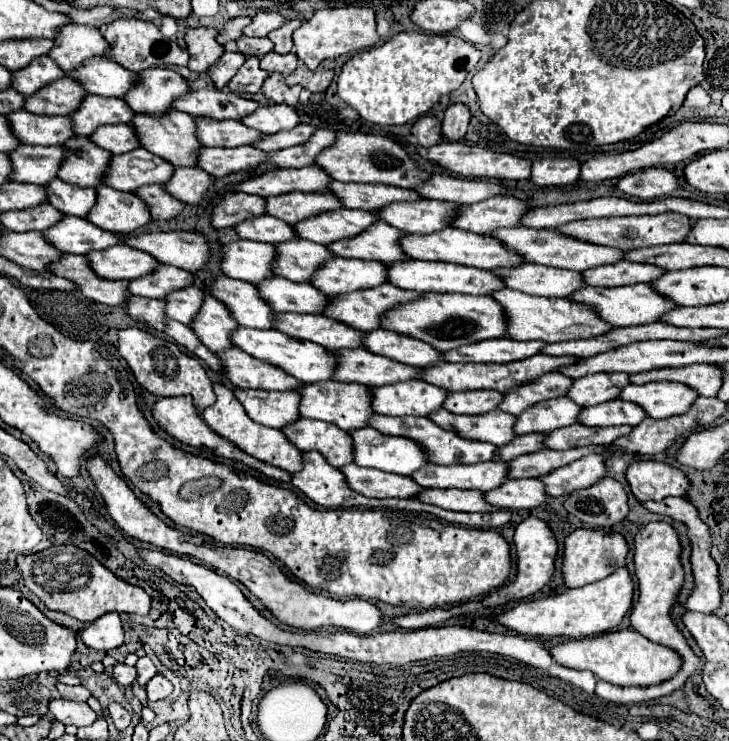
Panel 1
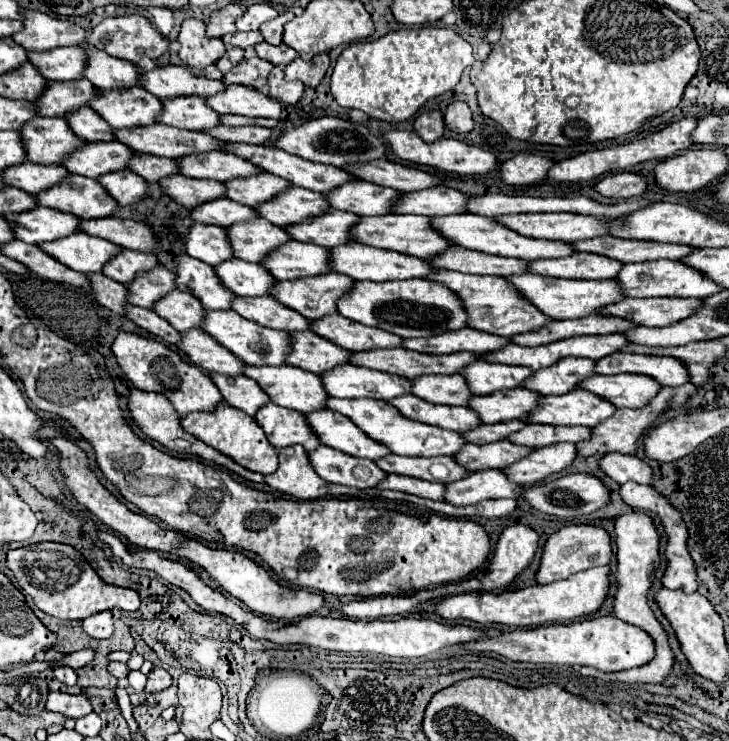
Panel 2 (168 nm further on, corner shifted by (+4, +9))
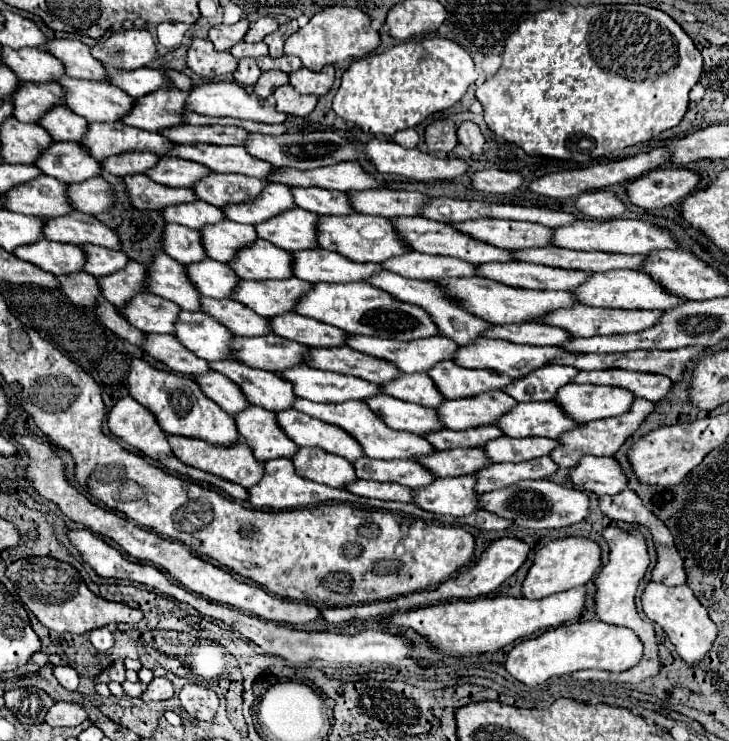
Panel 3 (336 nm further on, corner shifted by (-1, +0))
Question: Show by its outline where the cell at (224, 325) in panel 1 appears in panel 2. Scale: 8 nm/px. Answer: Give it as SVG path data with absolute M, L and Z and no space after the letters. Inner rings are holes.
M172 290L170 294L162 296L152 306L152 310L178 332L198 328L198 318L202 318L202 314L206 312L204 306L194 296L180 290Z

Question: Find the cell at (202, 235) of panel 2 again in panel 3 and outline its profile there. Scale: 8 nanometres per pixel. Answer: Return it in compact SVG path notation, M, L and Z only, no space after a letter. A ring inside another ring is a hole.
M167 223L163 233L163 247L169 257L179 259L179 263L185 263L185 265L207 259L201 233L177 223Z

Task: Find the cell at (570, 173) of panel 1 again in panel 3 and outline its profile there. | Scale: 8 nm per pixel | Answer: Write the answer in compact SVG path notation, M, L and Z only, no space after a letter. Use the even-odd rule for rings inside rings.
M485 169L473 175L473 187L485 193L513 193L525 183L521 173L501 171L501 169Z

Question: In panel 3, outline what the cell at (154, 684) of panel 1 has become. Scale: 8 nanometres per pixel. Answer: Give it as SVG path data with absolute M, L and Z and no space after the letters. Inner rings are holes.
M155 677L145 693L143 693L143 701L163 701L163 699L171 699L173 697L173 683L169 679L163 679L163 677Z

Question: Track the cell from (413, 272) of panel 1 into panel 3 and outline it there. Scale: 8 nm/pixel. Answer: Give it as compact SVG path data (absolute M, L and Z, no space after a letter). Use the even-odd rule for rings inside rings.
M313 249L313 251L297 251L293 253L293 275L311 281L311 283L355 283L355 281L367 281L371 275L377 275L383 271L383 265L379 263L351 263L351 259L343 259L339 253L331 253L325 249Z

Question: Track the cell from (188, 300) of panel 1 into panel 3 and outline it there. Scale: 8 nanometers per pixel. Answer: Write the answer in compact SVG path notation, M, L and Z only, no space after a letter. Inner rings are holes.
M129 261L125 269L97 281L103 297L113 305L123 307L123 303L129 303L137 293L147 291L147 267L137 261Z

